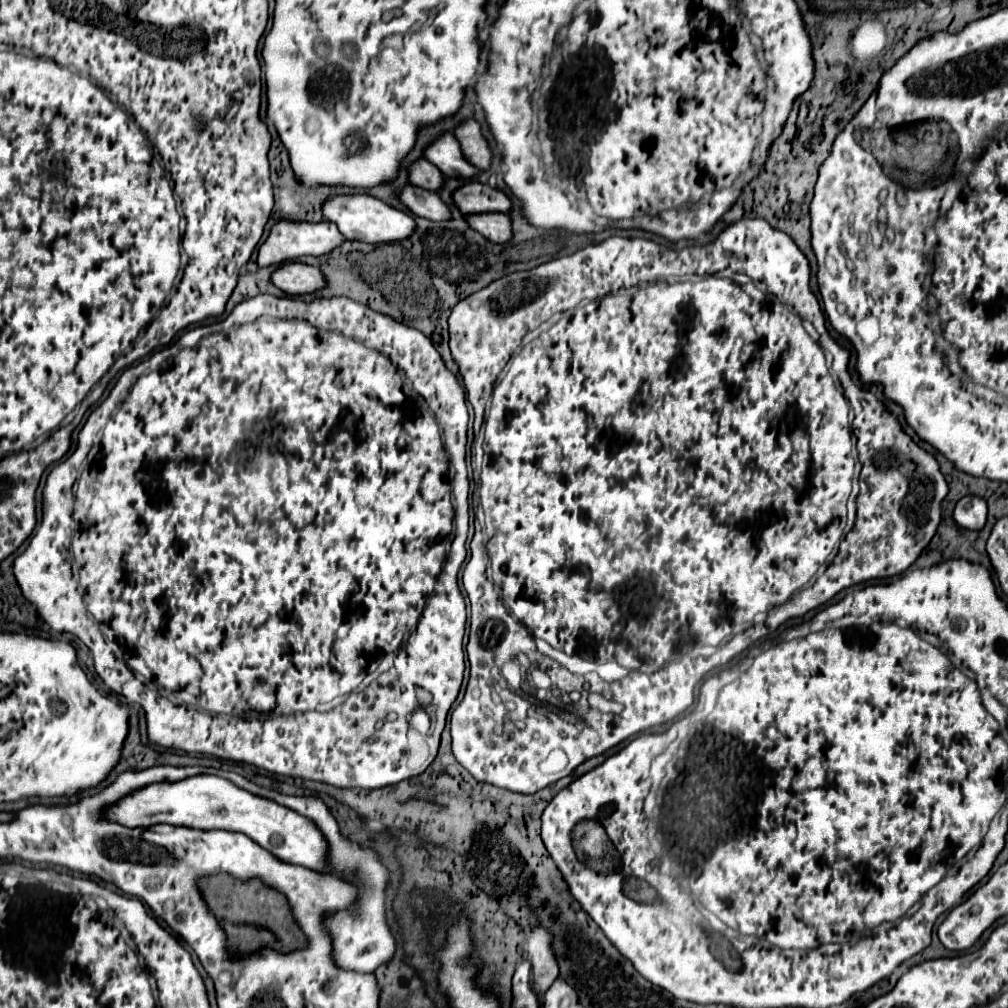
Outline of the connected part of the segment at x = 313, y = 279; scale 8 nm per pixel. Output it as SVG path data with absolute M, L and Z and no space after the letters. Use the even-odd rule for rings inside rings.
M300 262L282 264L272 272L270 280L276 288L280 288L286 294L310 294L324 286L324 278L320 270Z

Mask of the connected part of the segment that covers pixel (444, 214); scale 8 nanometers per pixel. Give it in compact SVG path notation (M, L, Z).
M406 184L398 192L398 198L416 216L422 216L422 218L428 218L428 220L448 220L450 218L448 206L442 204L442 200L438 198L436 192Z

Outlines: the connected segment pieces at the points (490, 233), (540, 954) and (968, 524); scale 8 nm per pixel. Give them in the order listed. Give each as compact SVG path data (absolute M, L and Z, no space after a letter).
M482 212L482 214L468 214L466 222L472 226L472 230L484 234L492 242L508 242L512 236L510 230L510 218L502 212Z
M532 926L528 934L528 960L532 962L534 982L544 994L548 986L558 978L556 954L552 954L552 934L542 926Z
M974 494L960 498L954 508L956 524L966 530L982 530L986 524L986 516L988 516L988 508L984 506L984 500L976 498Z

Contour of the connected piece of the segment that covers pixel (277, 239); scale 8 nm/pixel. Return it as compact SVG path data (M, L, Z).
M280 220L272 226L266 242L260 246L258 252L258 266L270 266L280 264L286 260L294 260L300 256L322 256L330 252L332 248L340 246L344 242L344 236L338 232L338 228L332 222L292 222L292 220Z

